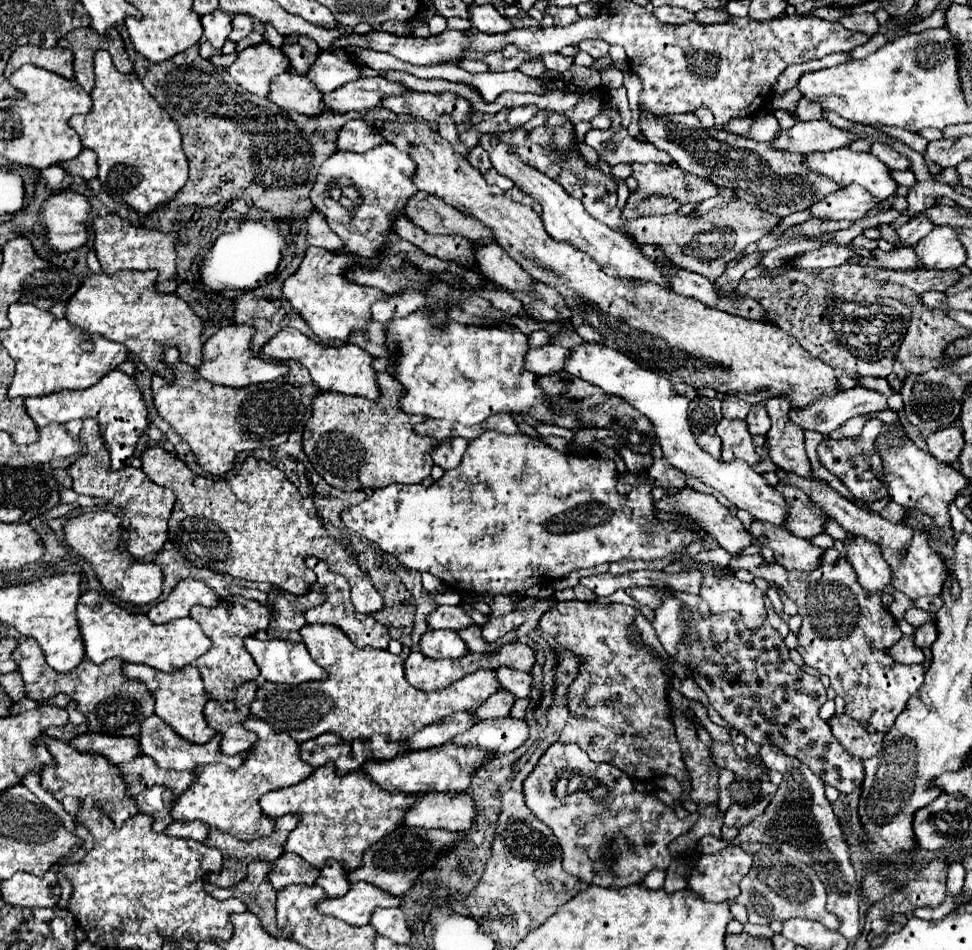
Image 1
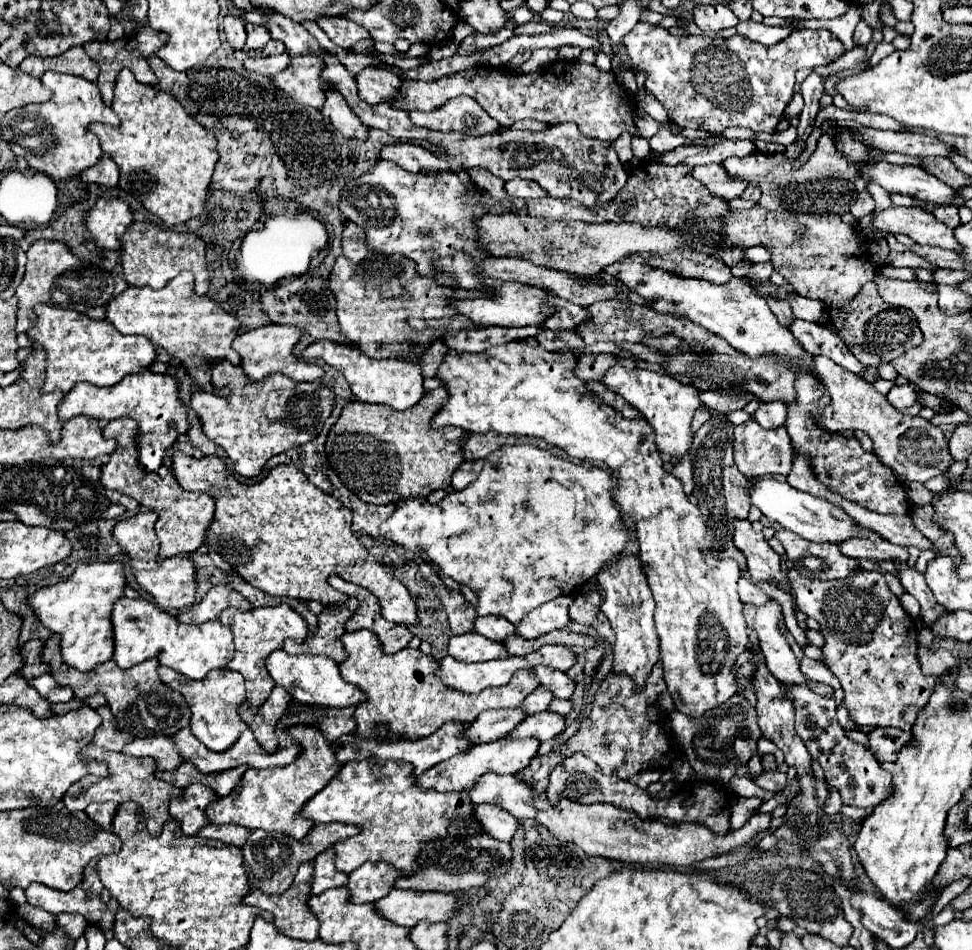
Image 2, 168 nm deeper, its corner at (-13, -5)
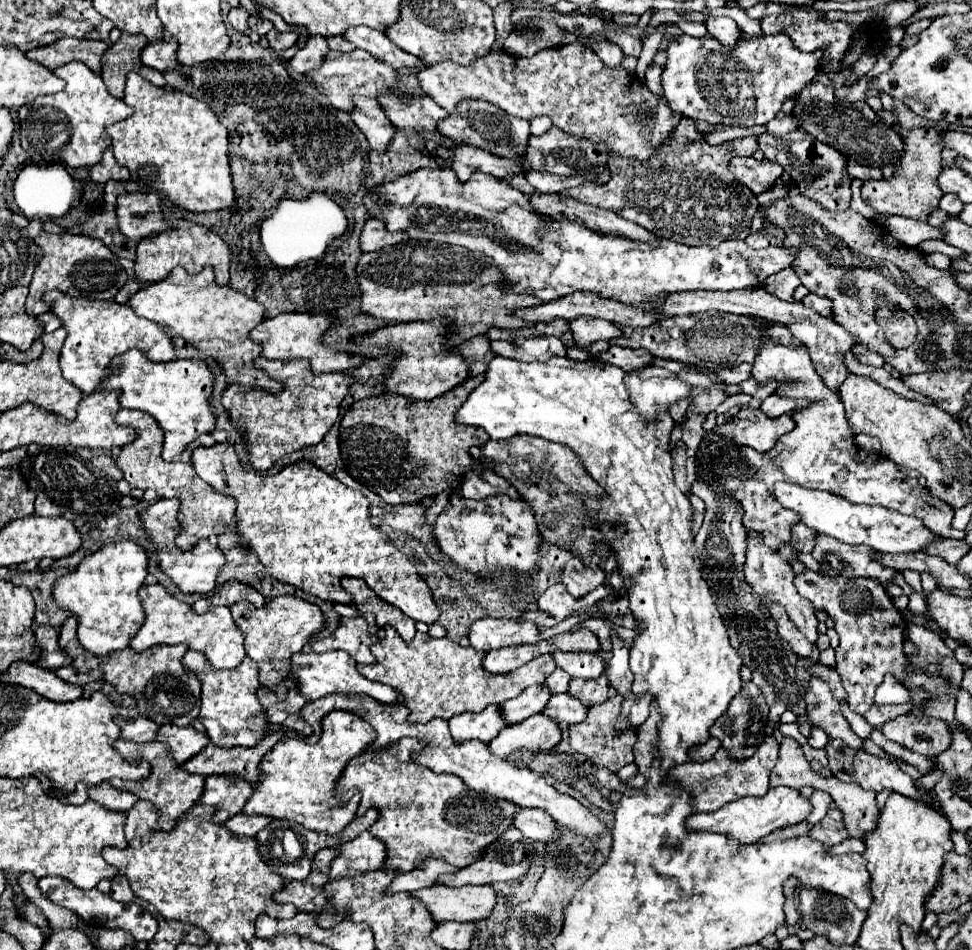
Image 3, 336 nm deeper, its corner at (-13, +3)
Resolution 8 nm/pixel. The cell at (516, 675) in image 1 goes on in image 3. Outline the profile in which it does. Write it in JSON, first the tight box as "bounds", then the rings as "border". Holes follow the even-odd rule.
{"bounds":[554,651,606,677],"border":[[[556,651],[554,659],[558,661],[560,669],[566,669],[572,677],[600,677],[604,673],[606,661],[598,653],[582,653],[582,651]]]}

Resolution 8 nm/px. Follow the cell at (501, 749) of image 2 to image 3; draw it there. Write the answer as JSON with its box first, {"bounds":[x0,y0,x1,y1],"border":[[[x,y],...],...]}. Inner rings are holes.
{"bounds":[488,713,562,757],"border":[[[538,713],[538,715],[532,715],[532,717],[516,723],[516,725],[510,725],[502,733],[498,733],[498,737],[488,743],[488,747],[490,747],[492,755],[508,757],[510,751],[520,749],[520,747],[526,747],[526,749],[554,749],[560,743],[560,739],[562,739],[562,731],[558,727],[558,721],[548,717],[548,715]]]}

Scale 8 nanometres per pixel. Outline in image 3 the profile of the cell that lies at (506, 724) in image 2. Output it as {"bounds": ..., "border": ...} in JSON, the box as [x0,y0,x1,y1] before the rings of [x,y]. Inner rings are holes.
{"bounds":[500,685,552,725],"border":[[[546,685],[530,687],[524,693],[520,693],[518,697],[500,705],[502,717],[506,717],[506,721],[510,721],[510,725],[514,725],[518,721],[524,721],[530,715],[540,713],[546,707],[550,695],[552,695],[552,691]]]}

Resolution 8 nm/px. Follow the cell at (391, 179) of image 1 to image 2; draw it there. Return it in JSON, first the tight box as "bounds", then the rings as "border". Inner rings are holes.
{"bounds":[338,161,486,290],"border":[[[376,161],[368,173],[354,179],[354,189],[350,189],[348,197],[340,197],[338,209],[344,213],[348,221],[354,221],[366,233],[366,247],[382,253],[394,255],[400,253],[416,263],[416,273],[422,277],[434,277],[439,284],[455,285],[458,288],[472,290],[480,289],[480,277],[474,271],[478,259],[486,257],[476,245],[474,219],[484,211],[480,207],[466,205],[462,195],[466,189],[474,189],[474,183],[468,175],[452,173],[452,171],[418,171],[410,173],[396,165],[394,161]]]}

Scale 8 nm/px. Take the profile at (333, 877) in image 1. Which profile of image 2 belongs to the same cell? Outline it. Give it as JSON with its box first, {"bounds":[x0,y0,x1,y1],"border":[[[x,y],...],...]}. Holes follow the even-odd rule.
{"bounds":[344,863,400,903],"border":[[[364,863],[348,875],[348,883],[344,887],[350,891],[352,903],[372,903],[392,889],[398,875],[400,873],[394,867],[384,863]]]}

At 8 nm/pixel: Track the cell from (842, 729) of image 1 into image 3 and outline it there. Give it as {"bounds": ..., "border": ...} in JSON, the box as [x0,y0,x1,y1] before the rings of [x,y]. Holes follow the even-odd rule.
{"bounds":[882,715,952,759],"border":[[[902,715],[886,725],[882,725],[882,733],[886,739],[926,755],[934,759],[938,753],[950,747],[952,735],[942,719],[934,717],[916,717],[916,715]]]}

